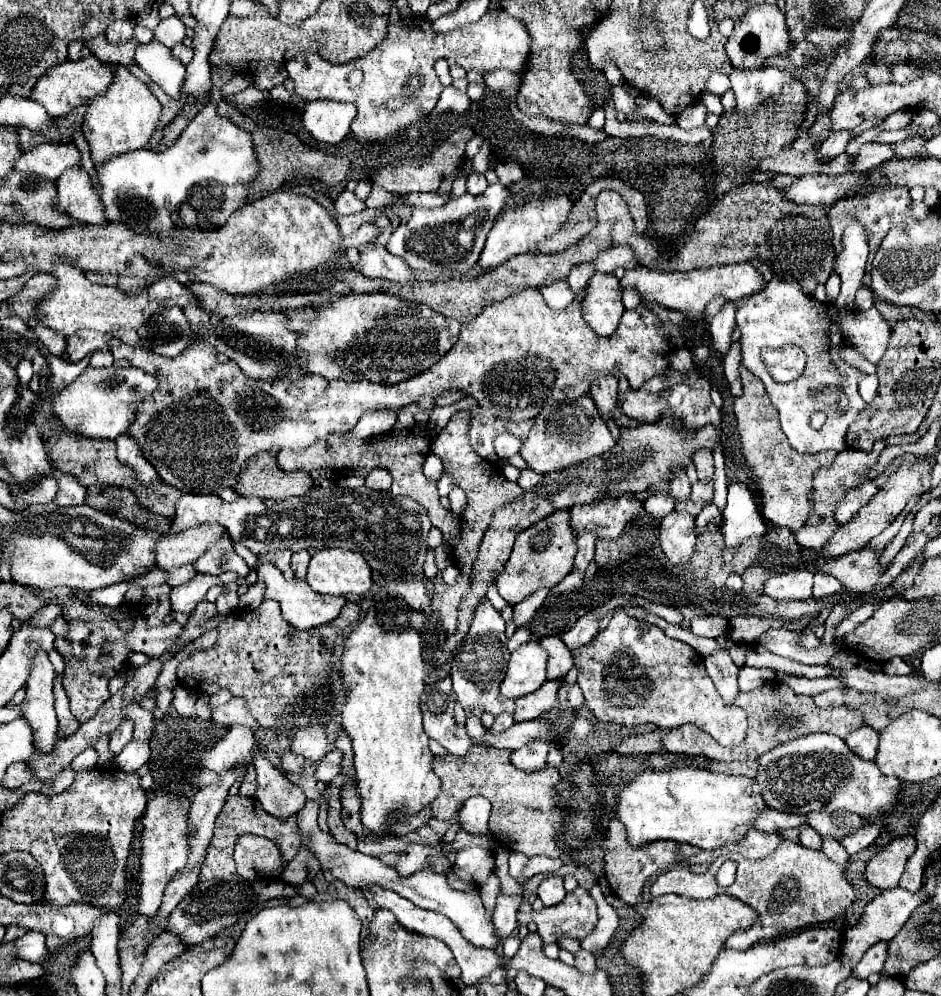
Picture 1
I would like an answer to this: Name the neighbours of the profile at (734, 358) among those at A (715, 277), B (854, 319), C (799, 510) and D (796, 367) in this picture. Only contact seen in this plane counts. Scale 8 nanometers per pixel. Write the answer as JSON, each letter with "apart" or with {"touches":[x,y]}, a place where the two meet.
{"A":"apart","B":{"touches":[740,352]},"C":{"touches":[741,383]},"D":"apart"}

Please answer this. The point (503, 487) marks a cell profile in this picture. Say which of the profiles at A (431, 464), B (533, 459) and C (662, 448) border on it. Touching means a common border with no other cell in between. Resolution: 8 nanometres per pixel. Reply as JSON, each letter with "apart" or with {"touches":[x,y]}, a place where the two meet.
{"A":{"touches":[439,458]},"B":"apart","C":{"touches":[474,558]}}

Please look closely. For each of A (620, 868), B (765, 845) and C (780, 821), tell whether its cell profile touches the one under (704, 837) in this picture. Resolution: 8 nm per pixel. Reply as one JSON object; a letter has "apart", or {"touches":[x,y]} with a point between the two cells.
{"A":{"touches":[654,842]},"B":{"touches":[737,841]},"C":{"touches":[757,815]}}

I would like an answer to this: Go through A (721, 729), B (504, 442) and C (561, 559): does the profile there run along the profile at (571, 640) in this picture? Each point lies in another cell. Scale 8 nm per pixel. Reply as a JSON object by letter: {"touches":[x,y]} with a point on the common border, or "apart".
{"A":{"touches":[585,644]},"B":"apart","C":"apart"}

